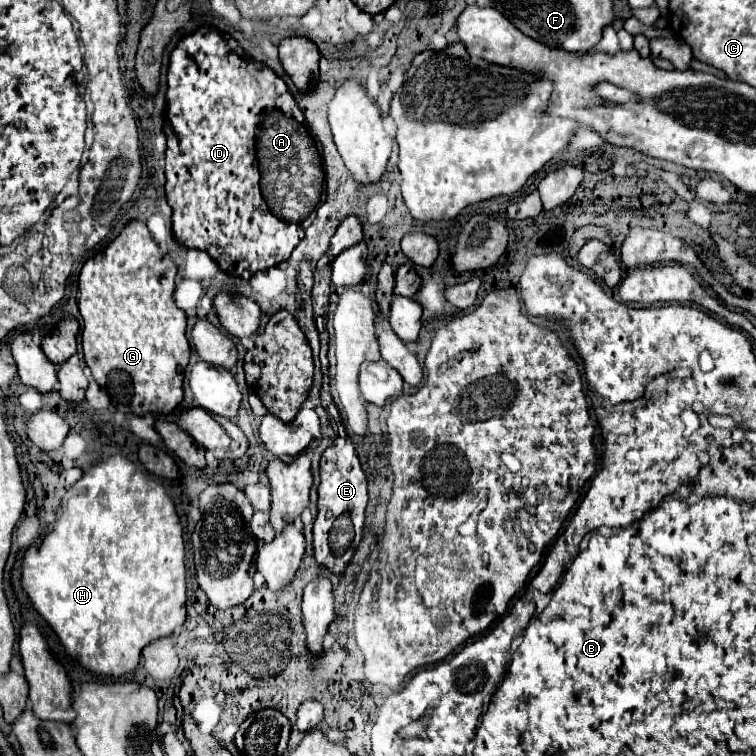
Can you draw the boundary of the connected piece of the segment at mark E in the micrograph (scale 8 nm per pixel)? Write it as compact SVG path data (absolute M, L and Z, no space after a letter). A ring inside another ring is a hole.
M337 436L323 452L321 456L321 484L319 484L319 500L317 500L317 508L319 514L315 518L313 524L313 550L315 550L315 558L319 564L327 566L329 570L333 570L335 574L341 574L353 554L353 548L357 546L361 534L363 534L363 520L365 520L365 506L367 506L367 478L365 472L359 466L359 458L355 452L355 446L351 442L349 436ZM349 512L353 518L353 526L355 526L355 540L353 540L353 548L349 548L345 554L335 556L329 550L329 542L327 542L327 534L329 528L333 524L333 518L337 518L339 514Z

